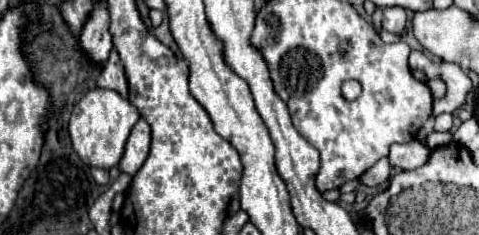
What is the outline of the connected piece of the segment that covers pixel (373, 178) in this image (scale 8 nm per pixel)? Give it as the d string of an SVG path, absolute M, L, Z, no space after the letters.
M381 158L375 166L371 166L359 180L365 184L365 186L379 186L383 184L391 174L391 164L387 162L387 158Z

